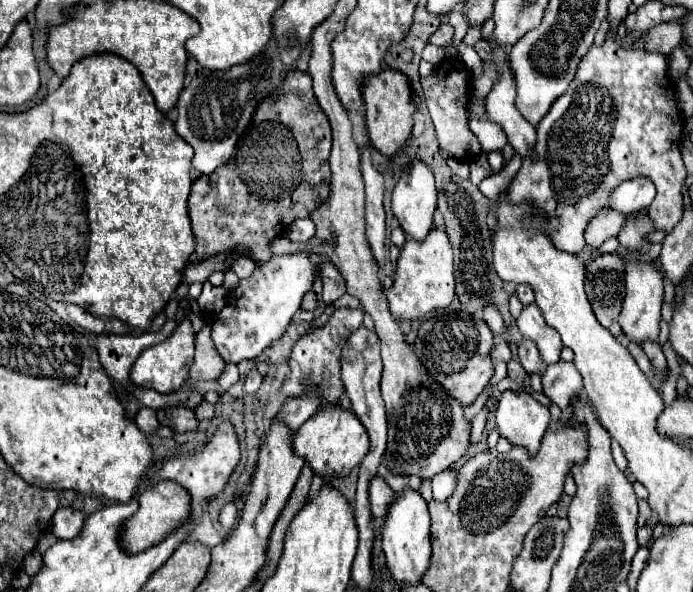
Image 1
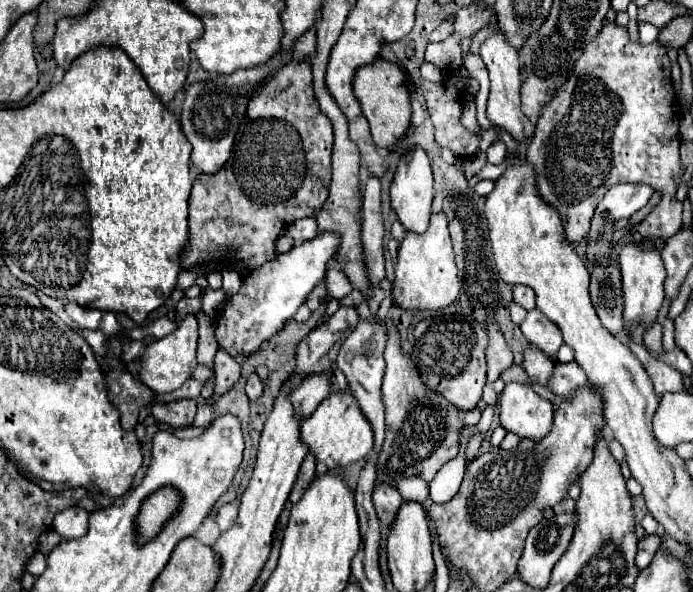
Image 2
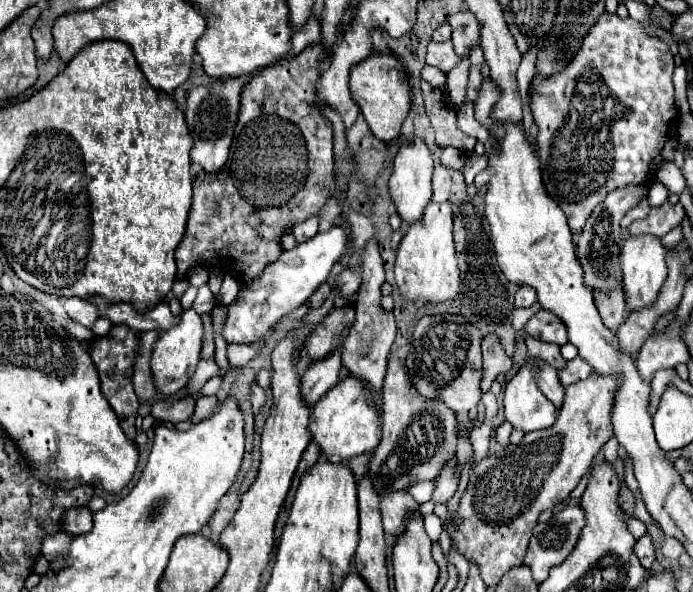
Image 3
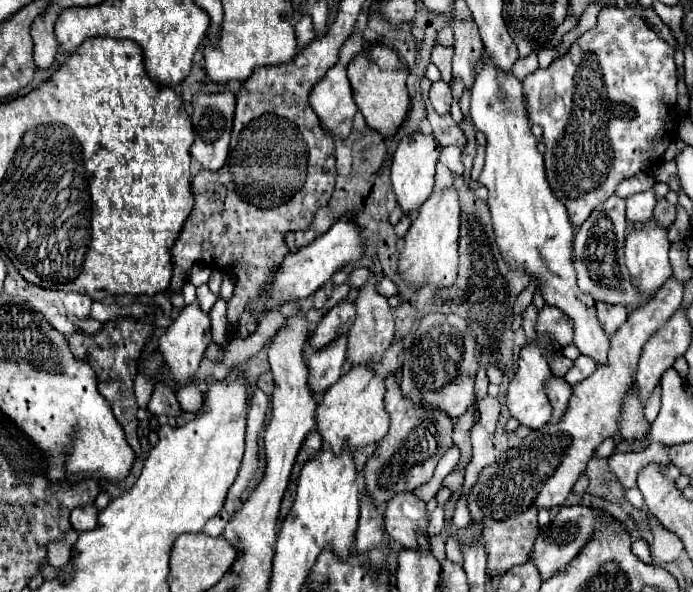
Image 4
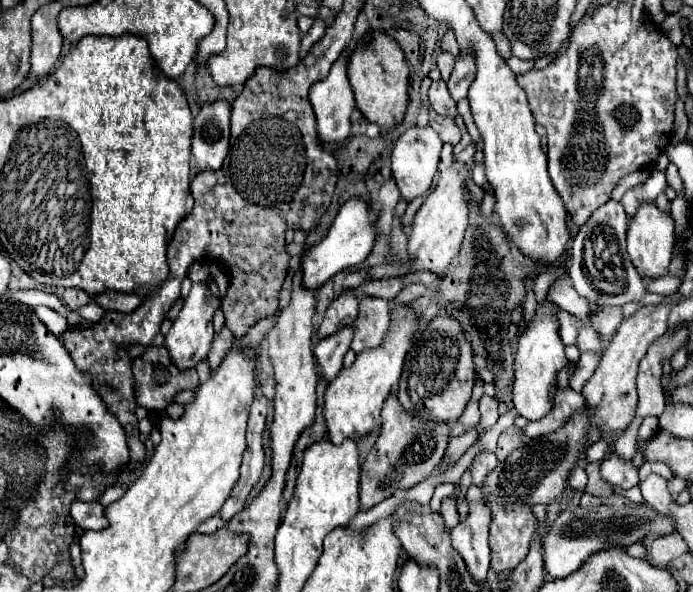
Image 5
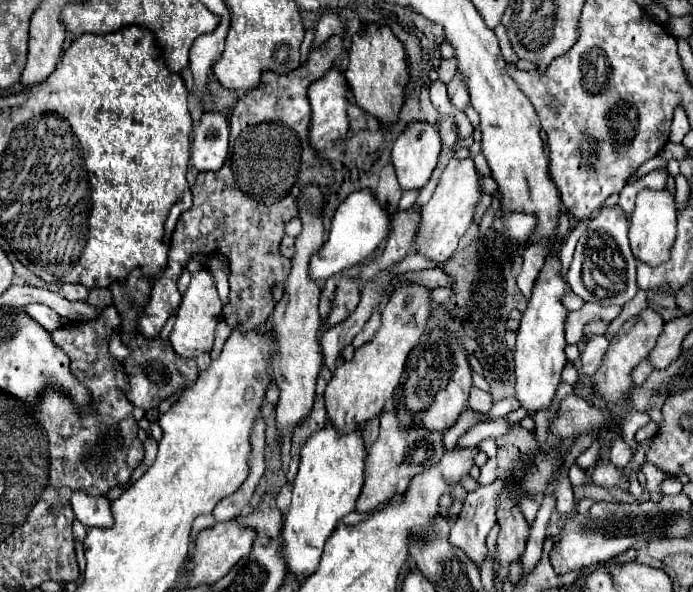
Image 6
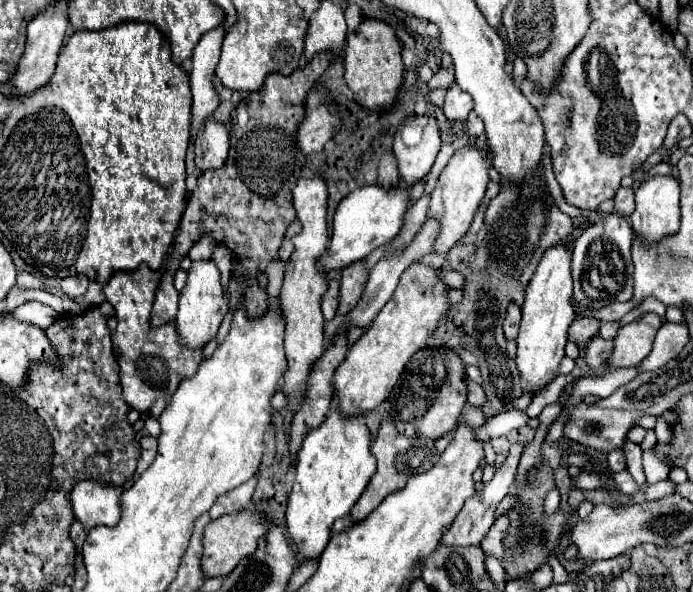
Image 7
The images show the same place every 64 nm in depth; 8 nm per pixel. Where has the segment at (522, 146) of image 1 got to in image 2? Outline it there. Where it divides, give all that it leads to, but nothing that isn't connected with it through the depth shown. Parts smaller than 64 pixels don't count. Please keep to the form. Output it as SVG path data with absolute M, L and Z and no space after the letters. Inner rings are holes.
M498 30L480 44L480 56L488 68L490 74L490 96L486 106L486 116L492 124L504 128L516 142L524 142L526 138L532 138L534 126L520 110L520 56L514 46L508 44L504 34Z

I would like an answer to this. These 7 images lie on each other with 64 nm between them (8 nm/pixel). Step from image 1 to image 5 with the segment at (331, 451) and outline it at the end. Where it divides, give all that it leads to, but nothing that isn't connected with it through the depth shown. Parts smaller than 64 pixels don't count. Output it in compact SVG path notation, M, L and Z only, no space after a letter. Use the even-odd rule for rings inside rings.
M394 306L390 330L382 346L366 350L356 356L356 362L350 368L344 368L336 380L332 380L324 394L324 420L326 436L332 444L342 444L342 440L360 440L382 428L382 404L388 394L398 386L404 356L410 348L410 338L418 330L418 318L410 306Z

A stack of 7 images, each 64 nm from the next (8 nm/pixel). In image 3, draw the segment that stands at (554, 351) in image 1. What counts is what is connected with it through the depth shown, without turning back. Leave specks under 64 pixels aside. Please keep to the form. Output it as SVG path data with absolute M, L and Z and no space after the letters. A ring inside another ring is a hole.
M538 310L524 326L524 332L530 334L532 338L536 340L542 340L542 342L552 342L552 344L566 344L568 338L566 338L566 328L564 324L552 314L552 312L546 312L546 310Z

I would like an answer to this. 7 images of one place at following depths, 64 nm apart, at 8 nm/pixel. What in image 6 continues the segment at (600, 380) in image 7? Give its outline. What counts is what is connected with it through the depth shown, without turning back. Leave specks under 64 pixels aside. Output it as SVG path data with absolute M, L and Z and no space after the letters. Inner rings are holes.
M644 358L644 360L634 368L634 372L632 372L632 380L634 380L635 384L642 386L644 380L646 380L646 376L648 376L648 372L652 372L652 370L654 370L654 366L650 364L648 358Z

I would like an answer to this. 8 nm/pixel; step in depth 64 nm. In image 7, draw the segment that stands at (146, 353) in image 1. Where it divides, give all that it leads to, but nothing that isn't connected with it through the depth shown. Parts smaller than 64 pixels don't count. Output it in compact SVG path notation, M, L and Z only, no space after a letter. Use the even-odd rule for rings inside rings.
M202 260L194 262L192 270L188 272L186 288L180 292L180 308L176 314L176 332L180 338L180 346L198 350L204 348L218 332L218 326L228 312L228 302L224 300L222 286L220 286L220 272L214 262Z

